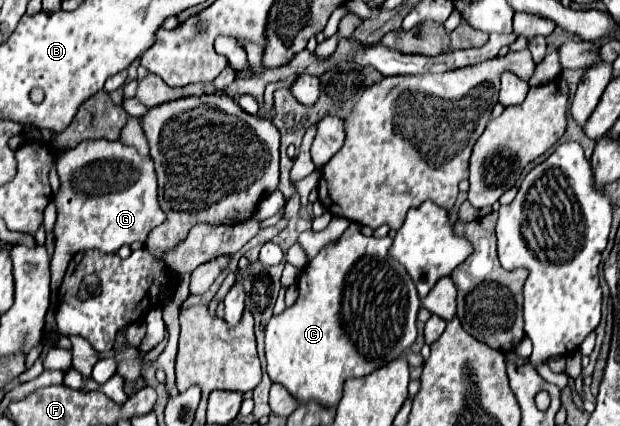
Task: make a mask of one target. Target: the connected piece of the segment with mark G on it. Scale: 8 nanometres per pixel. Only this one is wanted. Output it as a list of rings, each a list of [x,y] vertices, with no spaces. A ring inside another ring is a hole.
[[[85,140],[71,150],[61,152],[57,164],[61,186],[53,196],[53,204],[57,206],[57,222],[55,222],[55,254],[51,260],[51,290],[57,290],[69,260],[77,252],[99,250],[105,254],[117,252],[123,244],[145,242],[147,234],[165,222],[165,212],[157,206],[157,180],[151,158],[141,158],[135,148],[121,144],[119,140]]]

